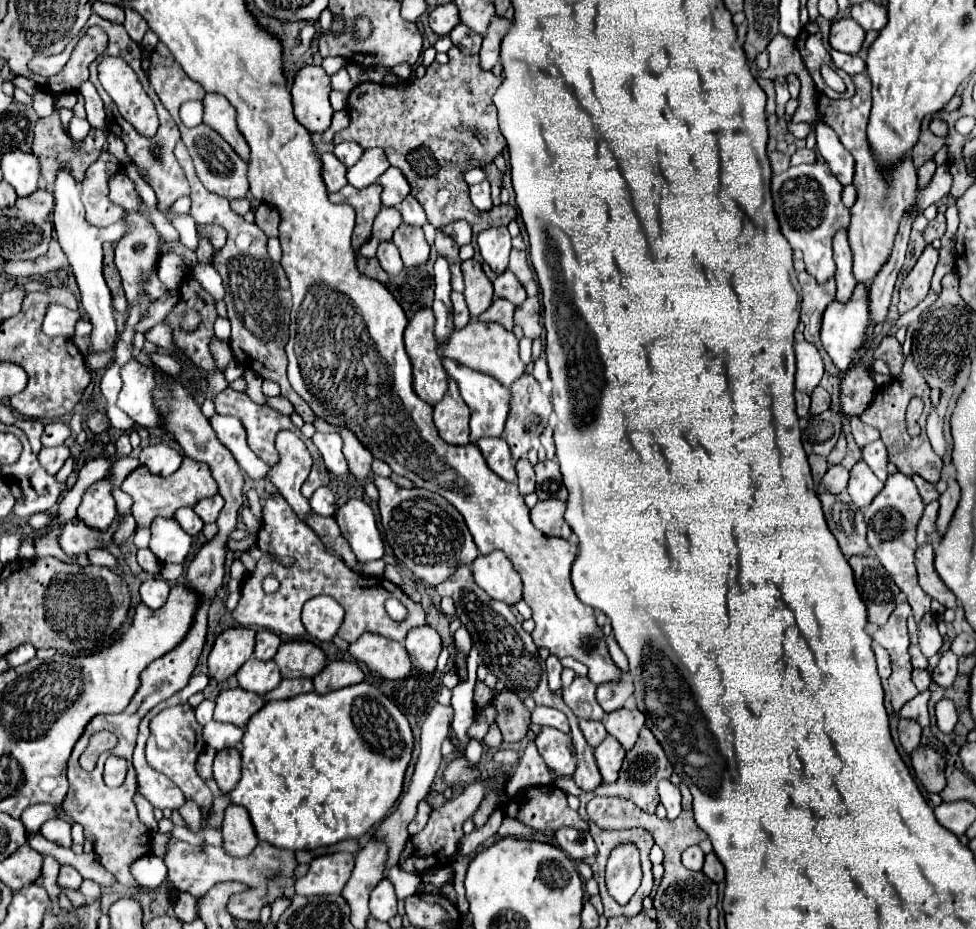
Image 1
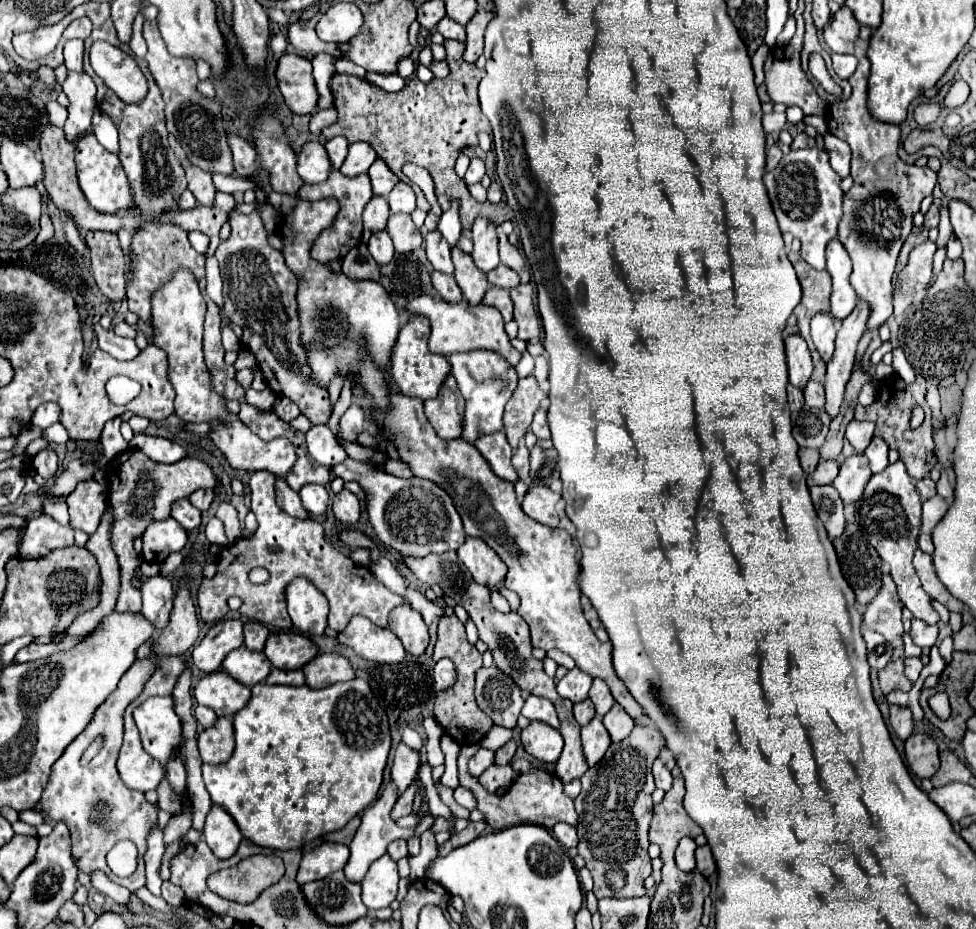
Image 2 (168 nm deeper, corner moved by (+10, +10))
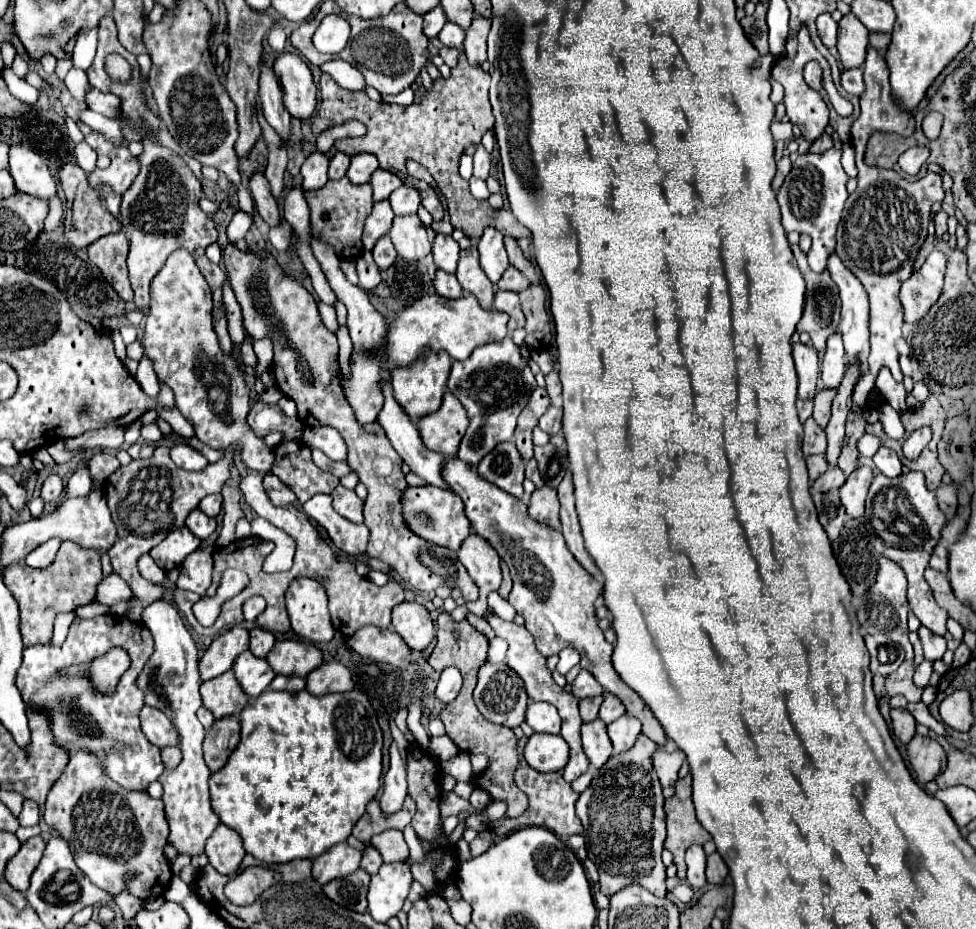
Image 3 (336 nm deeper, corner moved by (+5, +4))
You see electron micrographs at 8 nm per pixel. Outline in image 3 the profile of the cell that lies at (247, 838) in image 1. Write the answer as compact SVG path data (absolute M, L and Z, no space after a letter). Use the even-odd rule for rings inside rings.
M219 824L205 844L205 854L209 858L209 864L219 870L219 874L233 876L245 856L241 836L229 830L225 824Z

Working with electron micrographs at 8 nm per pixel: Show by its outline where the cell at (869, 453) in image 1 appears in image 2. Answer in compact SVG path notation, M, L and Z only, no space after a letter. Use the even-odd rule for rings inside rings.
M878 436L872 438L870 446L864 450L868 462L870 462L870 470L874 474L882 472L888 466L888 444L884 440L880 440Z

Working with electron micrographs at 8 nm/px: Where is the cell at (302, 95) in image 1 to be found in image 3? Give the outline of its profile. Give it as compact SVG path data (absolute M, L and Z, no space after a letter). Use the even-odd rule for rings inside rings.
M285 52L275 60L273 72L283 88L283 102L289 114L293 118L309 118L315 112L317 88L303 58Z

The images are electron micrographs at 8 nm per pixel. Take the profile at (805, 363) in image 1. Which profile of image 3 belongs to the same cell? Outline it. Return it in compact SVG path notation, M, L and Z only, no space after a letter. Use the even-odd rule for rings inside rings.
M793 344L793 360L799 376L799 398L809 400L815 396L815 384L819 378L817 350L807 344Z

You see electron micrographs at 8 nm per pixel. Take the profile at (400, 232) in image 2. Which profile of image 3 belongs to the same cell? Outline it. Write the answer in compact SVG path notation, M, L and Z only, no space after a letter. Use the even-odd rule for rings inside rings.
M417 214L395 216L389 230L393 246L403 260L421 260L431 252L427 230Z

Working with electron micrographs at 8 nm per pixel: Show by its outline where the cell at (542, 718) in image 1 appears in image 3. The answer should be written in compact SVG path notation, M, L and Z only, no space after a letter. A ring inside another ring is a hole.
M531 702L527 706L525 722L535 732L547 732L547 734L559 734L561 730L561 718L557 710L547 702Z

